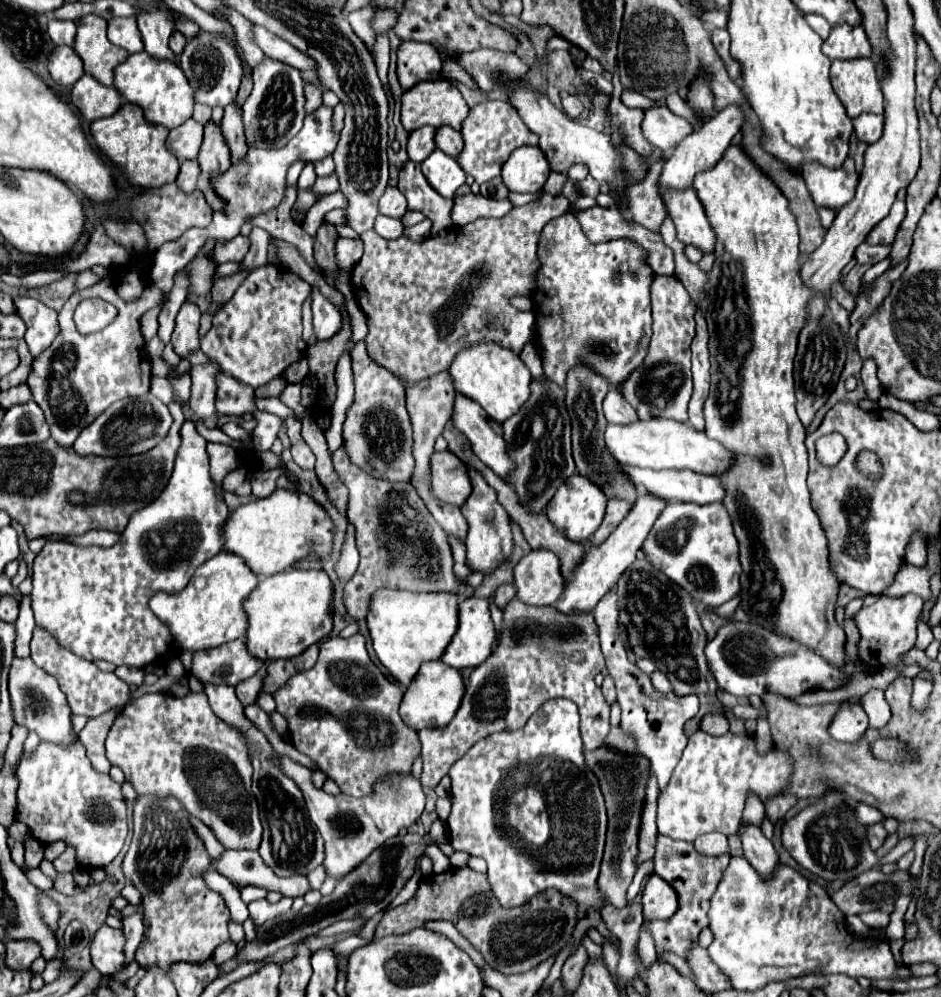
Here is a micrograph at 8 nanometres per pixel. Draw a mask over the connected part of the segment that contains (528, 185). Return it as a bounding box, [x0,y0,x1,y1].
[502,147,550,193]

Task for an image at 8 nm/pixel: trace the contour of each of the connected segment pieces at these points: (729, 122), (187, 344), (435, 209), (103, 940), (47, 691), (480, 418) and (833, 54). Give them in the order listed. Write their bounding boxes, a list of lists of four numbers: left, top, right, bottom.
[[658,105,744,193],[172,301,208,365],[398,163,454,235],[90,925,124,975],[8,657,76,747],[452,393,514,479],[822,23,872,59]]

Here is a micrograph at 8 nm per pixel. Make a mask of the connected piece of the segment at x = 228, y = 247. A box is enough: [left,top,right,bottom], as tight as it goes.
[214,235,248,263]

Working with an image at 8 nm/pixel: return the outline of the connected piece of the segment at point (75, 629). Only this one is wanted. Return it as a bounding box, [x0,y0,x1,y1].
[32,419,228,667]

